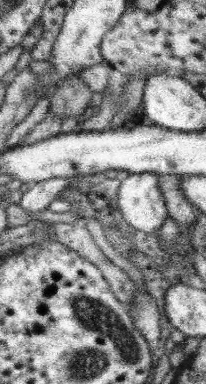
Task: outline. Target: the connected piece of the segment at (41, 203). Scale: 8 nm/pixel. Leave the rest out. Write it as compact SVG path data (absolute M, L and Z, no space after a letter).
M79 175L71 178L50 178L48 180L37 182L28 191L24 192L21 197L20 206L33 215L34 212L42 212L48 208L52 200L58 198L59 192L71 185Z

